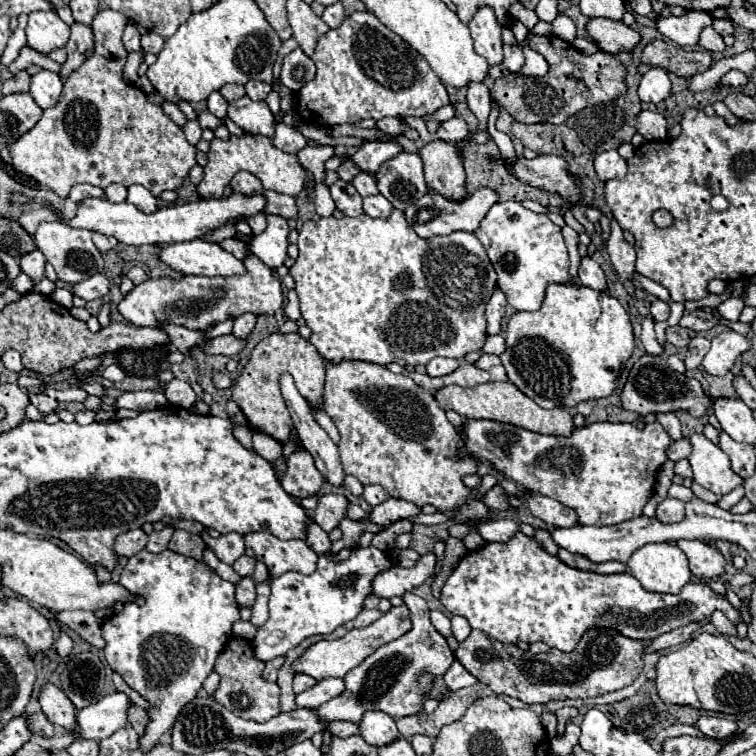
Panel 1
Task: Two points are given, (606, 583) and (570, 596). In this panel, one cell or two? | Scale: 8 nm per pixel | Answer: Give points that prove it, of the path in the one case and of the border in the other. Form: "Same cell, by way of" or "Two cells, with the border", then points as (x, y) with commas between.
Same cell, by way of (571, 596)

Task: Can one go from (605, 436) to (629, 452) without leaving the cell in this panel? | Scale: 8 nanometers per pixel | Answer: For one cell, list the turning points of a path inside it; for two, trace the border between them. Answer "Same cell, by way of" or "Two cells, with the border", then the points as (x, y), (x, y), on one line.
Same cell, by way of (617, 444)

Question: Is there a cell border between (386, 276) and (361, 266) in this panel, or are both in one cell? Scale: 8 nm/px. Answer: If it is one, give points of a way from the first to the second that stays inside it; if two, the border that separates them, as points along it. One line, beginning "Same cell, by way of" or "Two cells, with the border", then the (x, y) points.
Same cell, by way of (385, 266)

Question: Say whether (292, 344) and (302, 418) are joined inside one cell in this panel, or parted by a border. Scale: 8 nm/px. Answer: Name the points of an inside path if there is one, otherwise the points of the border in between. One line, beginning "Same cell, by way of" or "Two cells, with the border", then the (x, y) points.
Two cells, with the border (294, 427), (290, 412), (279, 388), (279, 378), (282, 373), (288, 372), (293, 376), (295, 386), (301, 393), (301, 396), (304, 396), (314, 407)

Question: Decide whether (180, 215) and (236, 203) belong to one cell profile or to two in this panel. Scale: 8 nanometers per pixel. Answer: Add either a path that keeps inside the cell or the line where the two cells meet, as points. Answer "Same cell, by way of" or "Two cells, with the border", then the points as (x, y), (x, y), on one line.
Same cell, by way of (208, 217)

